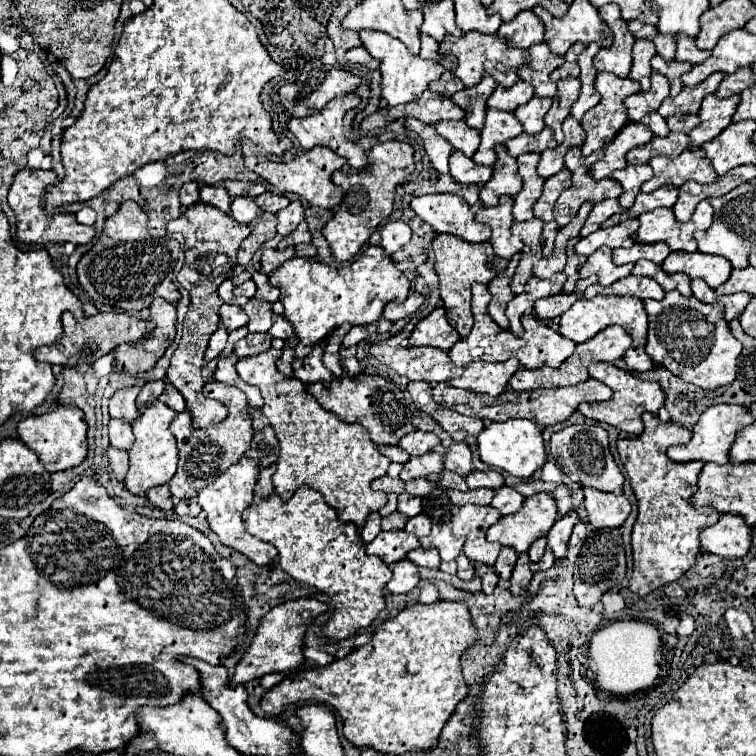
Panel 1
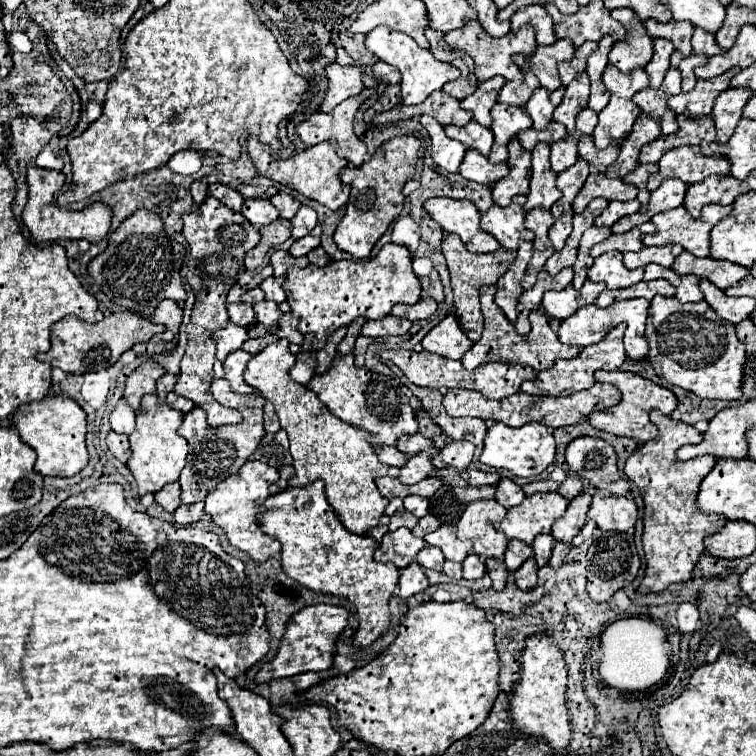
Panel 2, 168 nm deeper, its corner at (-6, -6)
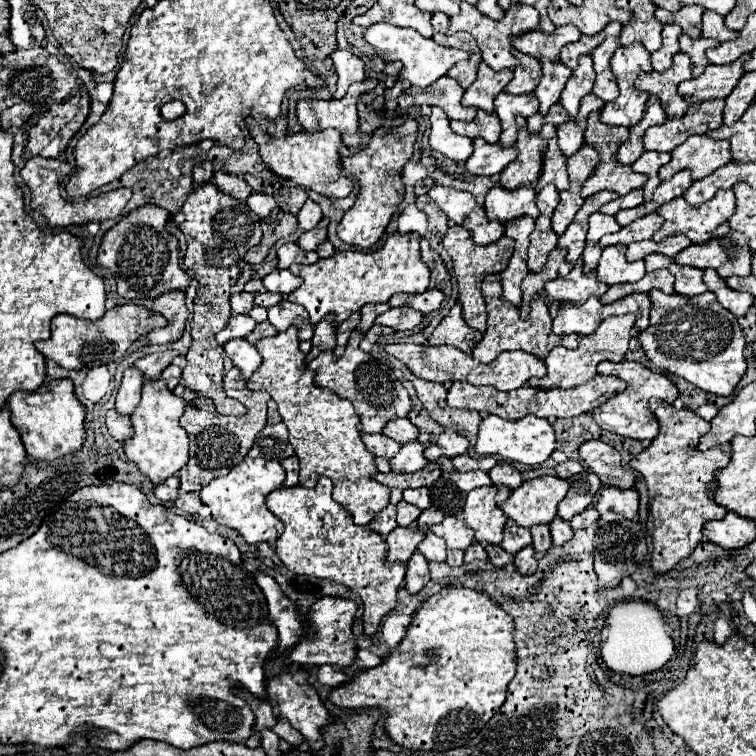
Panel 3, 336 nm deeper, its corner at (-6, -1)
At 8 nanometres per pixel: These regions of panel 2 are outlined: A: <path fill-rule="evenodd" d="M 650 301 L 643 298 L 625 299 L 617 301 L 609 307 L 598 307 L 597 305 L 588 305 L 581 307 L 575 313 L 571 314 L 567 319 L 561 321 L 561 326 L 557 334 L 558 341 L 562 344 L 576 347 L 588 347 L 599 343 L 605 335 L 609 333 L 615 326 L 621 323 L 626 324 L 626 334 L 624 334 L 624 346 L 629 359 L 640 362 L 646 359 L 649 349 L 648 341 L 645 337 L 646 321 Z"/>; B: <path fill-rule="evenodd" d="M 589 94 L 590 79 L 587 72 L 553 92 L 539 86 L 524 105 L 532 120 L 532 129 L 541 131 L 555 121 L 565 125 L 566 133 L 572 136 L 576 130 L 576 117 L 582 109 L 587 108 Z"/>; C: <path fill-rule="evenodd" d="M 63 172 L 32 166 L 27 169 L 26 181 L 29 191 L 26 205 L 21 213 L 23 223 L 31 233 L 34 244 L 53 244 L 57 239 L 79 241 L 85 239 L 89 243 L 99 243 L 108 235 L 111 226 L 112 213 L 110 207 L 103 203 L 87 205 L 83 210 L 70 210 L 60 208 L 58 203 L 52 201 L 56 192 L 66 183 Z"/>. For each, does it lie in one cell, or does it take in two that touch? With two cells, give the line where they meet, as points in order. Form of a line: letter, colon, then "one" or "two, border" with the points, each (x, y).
A: one
B: two, border (565, 86), (562, 98), (552, 112), (552, 120)
C: one

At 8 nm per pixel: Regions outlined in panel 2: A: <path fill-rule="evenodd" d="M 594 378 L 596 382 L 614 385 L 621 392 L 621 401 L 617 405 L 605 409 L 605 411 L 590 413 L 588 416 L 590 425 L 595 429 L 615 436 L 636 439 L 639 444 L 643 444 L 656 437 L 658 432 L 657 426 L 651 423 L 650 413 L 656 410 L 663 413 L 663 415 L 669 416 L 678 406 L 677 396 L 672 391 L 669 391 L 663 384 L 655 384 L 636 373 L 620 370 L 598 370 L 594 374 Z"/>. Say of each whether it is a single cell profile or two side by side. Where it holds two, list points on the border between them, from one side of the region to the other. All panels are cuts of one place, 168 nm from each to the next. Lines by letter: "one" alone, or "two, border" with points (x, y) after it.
A: one

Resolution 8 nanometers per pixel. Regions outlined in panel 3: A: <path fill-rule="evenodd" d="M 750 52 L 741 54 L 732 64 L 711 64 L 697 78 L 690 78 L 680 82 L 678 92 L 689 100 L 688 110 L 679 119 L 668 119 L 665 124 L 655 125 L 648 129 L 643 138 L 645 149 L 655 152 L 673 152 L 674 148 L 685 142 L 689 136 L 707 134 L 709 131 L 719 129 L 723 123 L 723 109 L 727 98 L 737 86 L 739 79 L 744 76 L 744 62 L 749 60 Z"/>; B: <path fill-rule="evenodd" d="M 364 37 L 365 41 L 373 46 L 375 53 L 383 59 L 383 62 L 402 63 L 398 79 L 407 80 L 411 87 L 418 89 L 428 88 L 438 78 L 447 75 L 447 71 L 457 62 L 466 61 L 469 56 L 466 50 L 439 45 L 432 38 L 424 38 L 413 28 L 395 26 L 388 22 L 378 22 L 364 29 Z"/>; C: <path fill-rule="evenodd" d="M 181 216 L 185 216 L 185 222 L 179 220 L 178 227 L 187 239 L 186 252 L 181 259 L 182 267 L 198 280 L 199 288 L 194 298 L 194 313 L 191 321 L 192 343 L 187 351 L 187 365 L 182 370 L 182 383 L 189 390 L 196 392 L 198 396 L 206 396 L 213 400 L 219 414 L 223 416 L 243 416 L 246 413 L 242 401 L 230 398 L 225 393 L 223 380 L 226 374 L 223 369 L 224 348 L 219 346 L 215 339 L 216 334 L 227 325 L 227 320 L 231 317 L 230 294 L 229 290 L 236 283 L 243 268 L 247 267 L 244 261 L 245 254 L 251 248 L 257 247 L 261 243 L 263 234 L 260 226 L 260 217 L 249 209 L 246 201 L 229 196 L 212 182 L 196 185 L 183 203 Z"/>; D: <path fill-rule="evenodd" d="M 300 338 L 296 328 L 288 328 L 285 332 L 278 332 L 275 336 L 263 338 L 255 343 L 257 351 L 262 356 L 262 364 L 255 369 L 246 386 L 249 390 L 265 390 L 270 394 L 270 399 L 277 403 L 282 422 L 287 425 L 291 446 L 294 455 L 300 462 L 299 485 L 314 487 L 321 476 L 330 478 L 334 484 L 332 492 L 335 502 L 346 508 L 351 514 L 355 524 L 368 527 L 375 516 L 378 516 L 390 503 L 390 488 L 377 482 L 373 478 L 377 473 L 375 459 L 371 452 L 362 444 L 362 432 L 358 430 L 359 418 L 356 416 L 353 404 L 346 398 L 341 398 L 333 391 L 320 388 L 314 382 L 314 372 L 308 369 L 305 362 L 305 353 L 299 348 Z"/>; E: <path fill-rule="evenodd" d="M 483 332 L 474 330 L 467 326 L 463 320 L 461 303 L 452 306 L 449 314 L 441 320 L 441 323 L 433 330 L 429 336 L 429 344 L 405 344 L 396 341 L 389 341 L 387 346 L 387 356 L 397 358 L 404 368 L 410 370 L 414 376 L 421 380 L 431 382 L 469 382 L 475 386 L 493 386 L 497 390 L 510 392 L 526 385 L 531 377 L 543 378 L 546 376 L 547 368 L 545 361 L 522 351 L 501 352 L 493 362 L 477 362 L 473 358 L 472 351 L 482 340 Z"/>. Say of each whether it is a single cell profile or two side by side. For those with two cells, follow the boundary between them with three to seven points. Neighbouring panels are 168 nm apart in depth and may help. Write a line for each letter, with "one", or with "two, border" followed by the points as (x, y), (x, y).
A: two, border (723, 99), (717, 97), (700, 102), (689, 102)
B: one
C: one
D: one
E: two, border (429, 344), (452, 345), (471, 353)

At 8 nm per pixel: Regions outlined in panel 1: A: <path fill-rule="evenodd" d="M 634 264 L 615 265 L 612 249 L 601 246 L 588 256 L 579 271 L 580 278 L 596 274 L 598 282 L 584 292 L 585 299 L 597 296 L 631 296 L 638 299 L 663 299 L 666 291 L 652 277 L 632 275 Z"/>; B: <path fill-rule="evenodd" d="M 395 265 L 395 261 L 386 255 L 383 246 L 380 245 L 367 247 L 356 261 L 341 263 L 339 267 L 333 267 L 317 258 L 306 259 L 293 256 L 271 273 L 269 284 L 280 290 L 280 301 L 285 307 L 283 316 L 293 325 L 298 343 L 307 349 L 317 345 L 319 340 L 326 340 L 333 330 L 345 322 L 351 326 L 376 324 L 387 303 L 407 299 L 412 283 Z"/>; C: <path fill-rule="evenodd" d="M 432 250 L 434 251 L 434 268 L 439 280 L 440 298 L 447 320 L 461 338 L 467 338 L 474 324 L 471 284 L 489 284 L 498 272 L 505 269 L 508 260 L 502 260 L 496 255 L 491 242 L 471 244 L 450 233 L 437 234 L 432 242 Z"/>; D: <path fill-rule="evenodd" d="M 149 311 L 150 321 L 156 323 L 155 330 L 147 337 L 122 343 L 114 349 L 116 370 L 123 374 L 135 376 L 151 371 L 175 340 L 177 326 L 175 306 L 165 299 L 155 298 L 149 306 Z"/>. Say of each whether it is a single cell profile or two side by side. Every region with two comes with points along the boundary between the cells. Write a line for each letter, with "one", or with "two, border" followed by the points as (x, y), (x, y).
A: two, border (631, 274), (629, 273), (606, 286), (597, 282)
B: one
C: one
D: one

